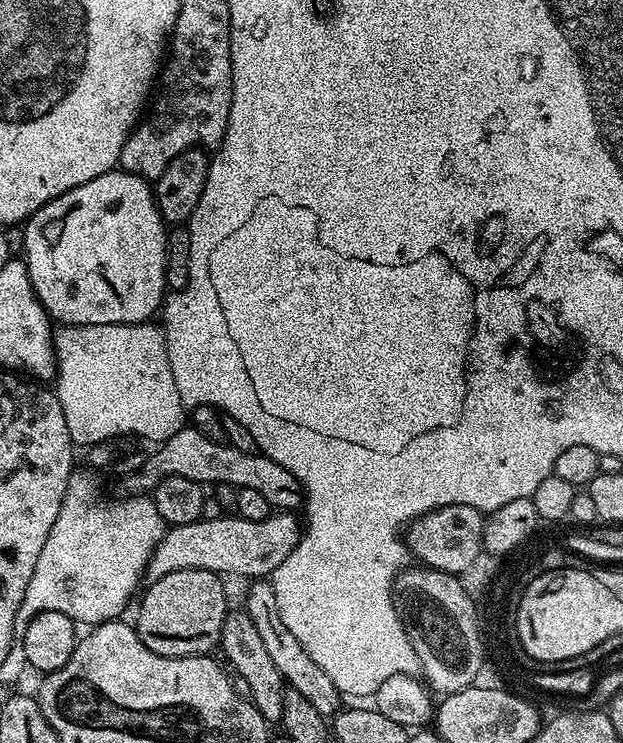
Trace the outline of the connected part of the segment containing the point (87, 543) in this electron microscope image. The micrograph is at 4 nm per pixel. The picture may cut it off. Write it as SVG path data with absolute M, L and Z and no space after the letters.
M80 470L73 471L62 498L62 510L58 510L58 518L54 518L46 546L42 546L42 554L38 554L38 566L34 566L30 586L26 586L26 598L22 598L22 606L18 606L18 614L14 618L17 634L24 633L28 623L43 612L61 612L87 626L115 620L123 613L120 611L127 606L132 591L139 586L140 576L142 580L148 560L166 531L162 514L158 514L156 503L151 498L144 494L132 494L127 498L129 500L103 500L94 477Z

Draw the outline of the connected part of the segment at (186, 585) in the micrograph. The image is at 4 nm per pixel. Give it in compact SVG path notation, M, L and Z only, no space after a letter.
M174 570L174 574L166 574L166 578L151 581L147 585L148 593L140 604L140 613L134 619L136 633L140 635L144 645L154 650L154 654L163 656L207 656L215 653L224 620L230 611L223 582L225 583L217 573L210 570Z

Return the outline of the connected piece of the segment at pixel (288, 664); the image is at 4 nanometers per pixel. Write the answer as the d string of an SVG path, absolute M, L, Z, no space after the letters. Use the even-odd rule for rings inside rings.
M256 578L249 584L252 585L244 596L243 611L247 612L250 622L254 622L258 635L266 645L266 654L270 654L274 666L278 666L278 674L282 674L285 685L298 690L298 694L302 694L302 698L306 698L306 702L310 702L310 706L318 710L318 714L326 718L335 716L342 707L342 693L336 689L334 682L330 682L330 674L326 674L326 670L322 670L322 666L318 666L318 662L314 662L314 658L306 654L302 642L298 642L298 638L294 638L294 634L290 634L290 630L286 630L286 626L280 621L278 602L271 579Z

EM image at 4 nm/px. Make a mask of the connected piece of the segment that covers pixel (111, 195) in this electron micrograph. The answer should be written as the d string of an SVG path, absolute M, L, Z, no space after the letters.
M113 170L54 198L23 225L23 259L41 305L61 325L118 323L140 326L161 311L166 299L167 236L154 188L143 176Z

